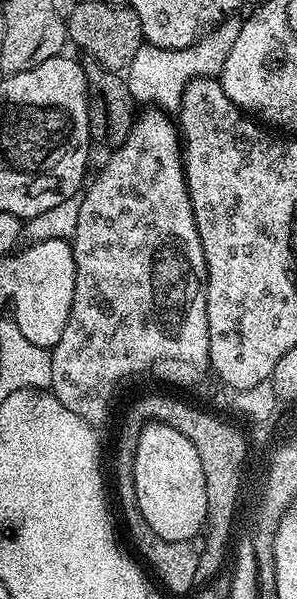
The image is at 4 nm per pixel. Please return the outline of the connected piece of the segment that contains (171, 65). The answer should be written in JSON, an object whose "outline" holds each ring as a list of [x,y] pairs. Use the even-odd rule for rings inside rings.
{"outline":[[[230,16],[214,26],[193,46],[182,50],[164,50],[148,44],[141,45],[127,71],[131,96],[138,104],[152,104],[166,112],[176,111],[189,82],[197,78],[217,78],[223,72],[223,64],[227,64],[227,56],[239,36],[241,23],[240,17]]]}

